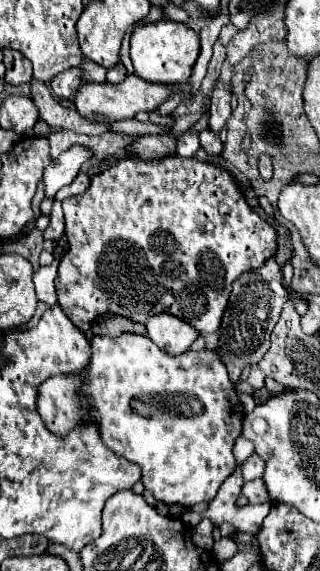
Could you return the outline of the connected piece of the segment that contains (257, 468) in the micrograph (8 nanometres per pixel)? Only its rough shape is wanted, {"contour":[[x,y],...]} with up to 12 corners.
{"contour":[[251,455],[243,465],[243,479],[263,475],[263,461]]}

